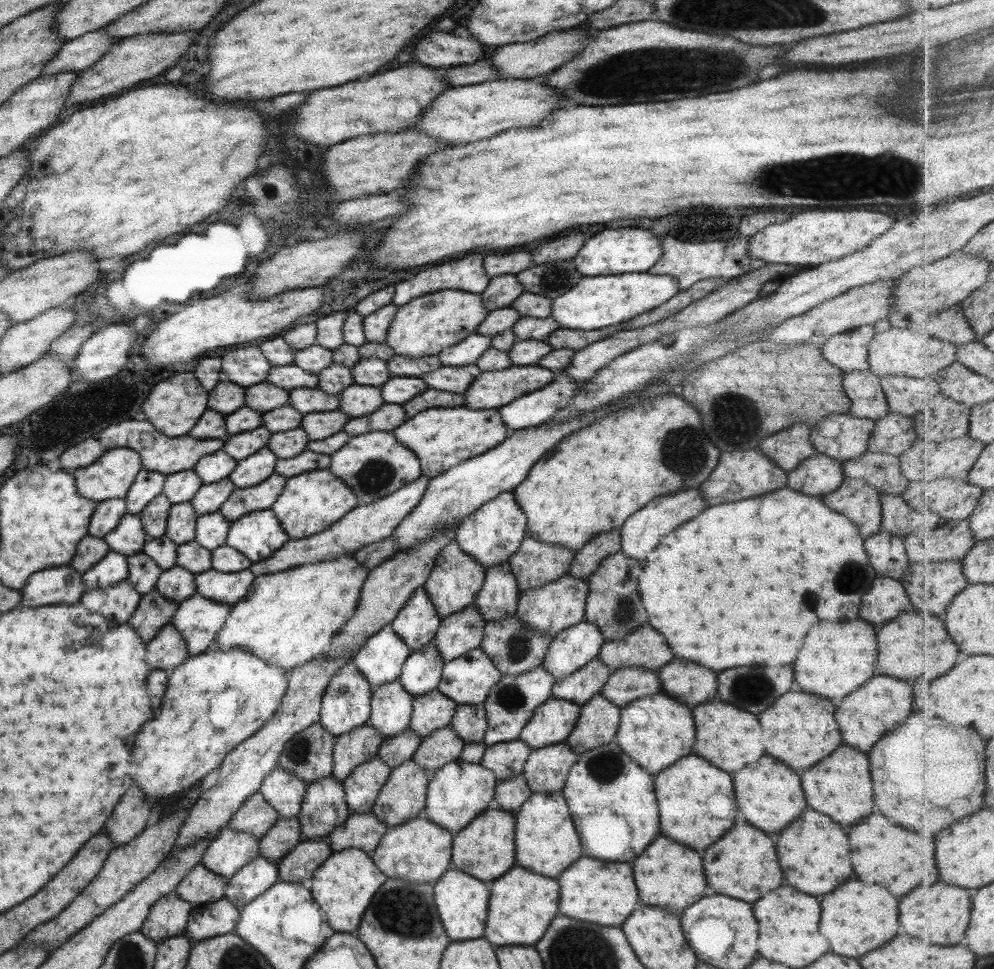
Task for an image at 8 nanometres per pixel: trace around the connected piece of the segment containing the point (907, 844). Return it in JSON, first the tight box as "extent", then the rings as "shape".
{"extent":[847,814,939,898],"shape":[[[869,814],[859,824],[851,826],[847,837],[850,845],[848,857],[851,868],[857,874],[857,880],[865,884],[881,882],[895,898],[899,898],[915,886],[935,884],[939,880],[939,868],[935,860],[935,836],[931,834],[923,836],[923,834],[907,832],[891,824],[881,814]]]}

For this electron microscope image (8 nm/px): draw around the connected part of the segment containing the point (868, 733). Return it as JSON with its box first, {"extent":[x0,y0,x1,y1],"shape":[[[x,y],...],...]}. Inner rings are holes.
{"extent":[835,676,911,752],"shape":[[[873,676],[859,690],[851,692],[843,700],[835,702],[835,722],[841,732],[841,738],[847,746],[853,746],[861,752],[869,752],[869,748],[879,740],[883,730],[893,728],[893,722],[902,722],[911,714],[911,686],[907,682],[889,678],[889,676]]]}

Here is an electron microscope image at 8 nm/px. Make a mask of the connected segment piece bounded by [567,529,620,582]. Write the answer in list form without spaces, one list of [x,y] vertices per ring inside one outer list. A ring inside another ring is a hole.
[[[619,529],[599,533],[587,541],[580,550],[574,552],[567,575],[587,582],[603,558],[619,551]]]

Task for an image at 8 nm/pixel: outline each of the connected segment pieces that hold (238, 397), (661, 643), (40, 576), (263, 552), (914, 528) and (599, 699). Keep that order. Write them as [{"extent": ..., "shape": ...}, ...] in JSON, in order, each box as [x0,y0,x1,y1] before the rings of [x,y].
[{"extent":[207,379,245,415],"shape":[[[221,379],[208,391],[207,409],[222,415],[230,415],[238,408],[244,406],[244,394],[245,388]]]},{"extent":[597,624,673,673],"shape":[[[647,624],[631,631],[621,639],[604,641],[597,659],[607,665],[609,672],[623,667],[643,667],[654,673],[673,656],[659,632]]]},{"extent":[23,568,84,606],"shape":[[[49,568],[32,574],[23,588],[23,604],[49,606],[49,604],[75,604],[84,592],[82,573],[73,572],[71,568]]]},{"extent":[225,508,289,563],"shape":[[[270,508],[248,512],[231,522],[225,545],[251,563],[267,559],[289,539],[279,526]]]},{"extent":[881,493,943,540],"shape":[[[881,493],[881,526],[884,531],[899,537],[901,540],[913,532],[923,532],[936,529],[943,522],[941,515],[936,512],[913,511],[901,495]]]},{"extent":[564,693,619,756],"shape":[[[601,693],[593,695],[580,706],[575,726],[564,742],[577,756],[611,742],[617,732],[619,710]]]}]

